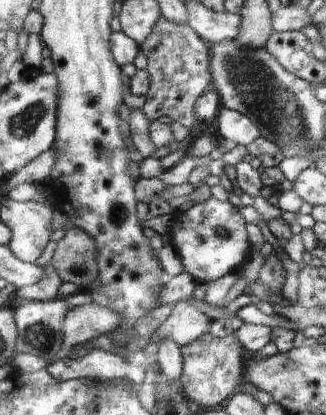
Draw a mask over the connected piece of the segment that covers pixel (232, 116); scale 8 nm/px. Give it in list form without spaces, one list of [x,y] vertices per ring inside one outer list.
[[[224,106],[219,112],[219,128],[221,136],[247,148],[262,137],[260,126],[245,113]]]

